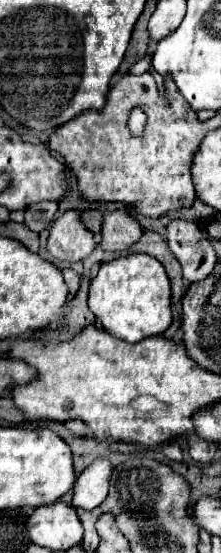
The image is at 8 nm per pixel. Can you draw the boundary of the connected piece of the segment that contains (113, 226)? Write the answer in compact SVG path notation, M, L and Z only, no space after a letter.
M113 210L103 216L101 236L105 252L121 252L141 238L141 226L127 210Z

